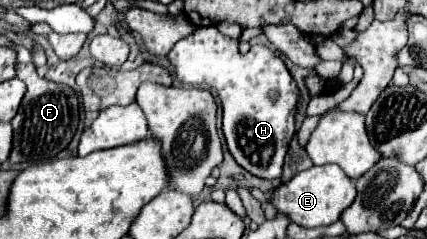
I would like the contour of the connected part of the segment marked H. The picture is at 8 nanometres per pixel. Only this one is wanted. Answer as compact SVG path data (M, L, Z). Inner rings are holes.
M214 26L196 28L188 38L176 42L168 58L180 82L206 82L218 88L224 108L222 130L234 160L256 178L280 178L284 156L294 136L294 116L300 96L286 64L262 44L240 54L236 40L222 36Z

